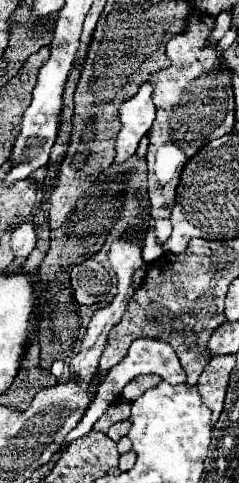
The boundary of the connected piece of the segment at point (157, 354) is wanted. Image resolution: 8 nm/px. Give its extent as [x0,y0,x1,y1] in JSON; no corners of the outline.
[60,339,186,453]

